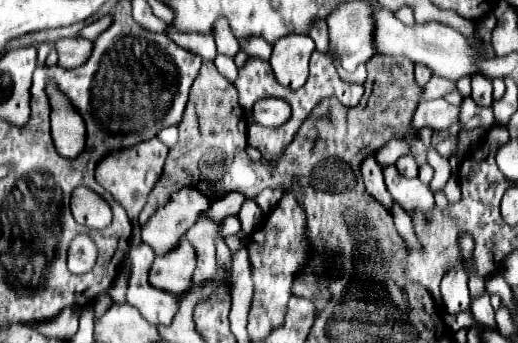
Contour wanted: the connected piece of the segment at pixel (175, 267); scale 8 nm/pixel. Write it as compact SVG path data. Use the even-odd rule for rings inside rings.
M181 241L173 253L155 257L149 269L149 283L155 289L163 289L169 293L181 293L191 285L191 275L195 271L197 259L195 249L191 249L189 241Z

